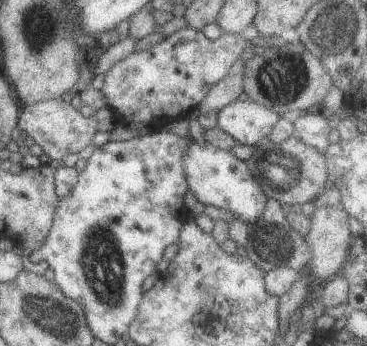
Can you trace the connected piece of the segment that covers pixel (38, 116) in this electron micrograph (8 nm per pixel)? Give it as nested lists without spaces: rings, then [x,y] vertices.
[[[60,98],[41,100],[21,106],[16,121],[16,126],[20,131],[25,131],[49,159],[55,159],[58,162],[64,155],[77,154],[81,149],[91,144],[91,138],[96,132],[95,124],[93,116],[84,117]]]

